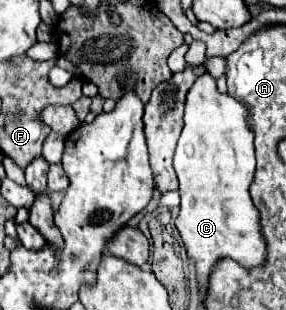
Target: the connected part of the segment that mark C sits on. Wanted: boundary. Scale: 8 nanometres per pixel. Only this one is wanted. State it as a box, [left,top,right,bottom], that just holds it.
[174,73,266,293]

